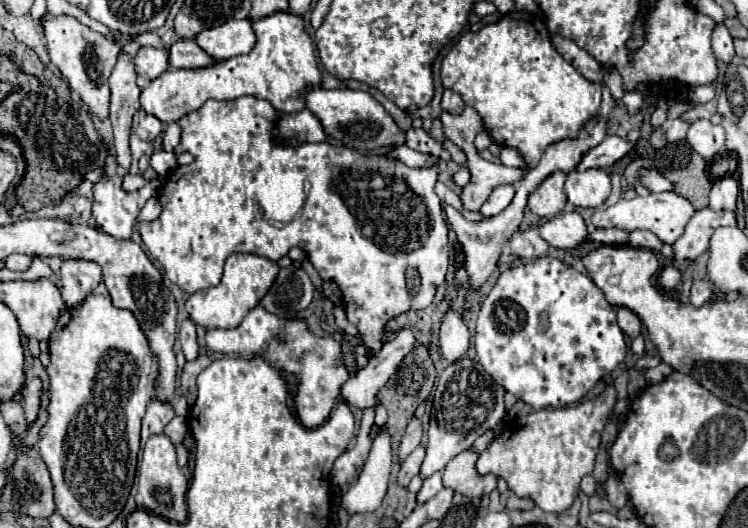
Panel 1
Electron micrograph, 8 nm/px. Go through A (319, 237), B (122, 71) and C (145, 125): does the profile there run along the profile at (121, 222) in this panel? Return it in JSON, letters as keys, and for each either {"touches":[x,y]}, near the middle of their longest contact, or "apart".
{"A":{"touches":[162,188]},"B":{"touches":[115,153]},"C":"apart"}

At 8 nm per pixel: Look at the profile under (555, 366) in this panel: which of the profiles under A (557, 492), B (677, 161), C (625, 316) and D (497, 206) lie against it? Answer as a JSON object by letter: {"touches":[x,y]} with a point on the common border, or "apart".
{"A":{"touches":[557,407]},"B":"apart","C":{"touches":[618,324]},"D":"apart"}

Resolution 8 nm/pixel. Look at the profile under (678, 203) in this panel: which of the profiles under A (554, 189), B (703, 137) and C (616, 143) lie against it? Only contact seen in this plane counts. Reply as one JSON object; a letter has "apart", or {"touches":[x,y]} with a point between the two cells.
{"A":"apart","B":"apart","C":"apart"}

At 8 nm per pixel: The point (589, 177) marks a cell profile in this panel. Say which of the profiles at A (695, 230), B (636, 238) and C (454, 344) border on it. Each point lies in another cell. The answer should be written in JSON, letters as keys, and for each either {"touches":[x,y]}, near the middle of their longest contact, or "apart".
{"A":"apart","B":"apart","C":"apart"}

